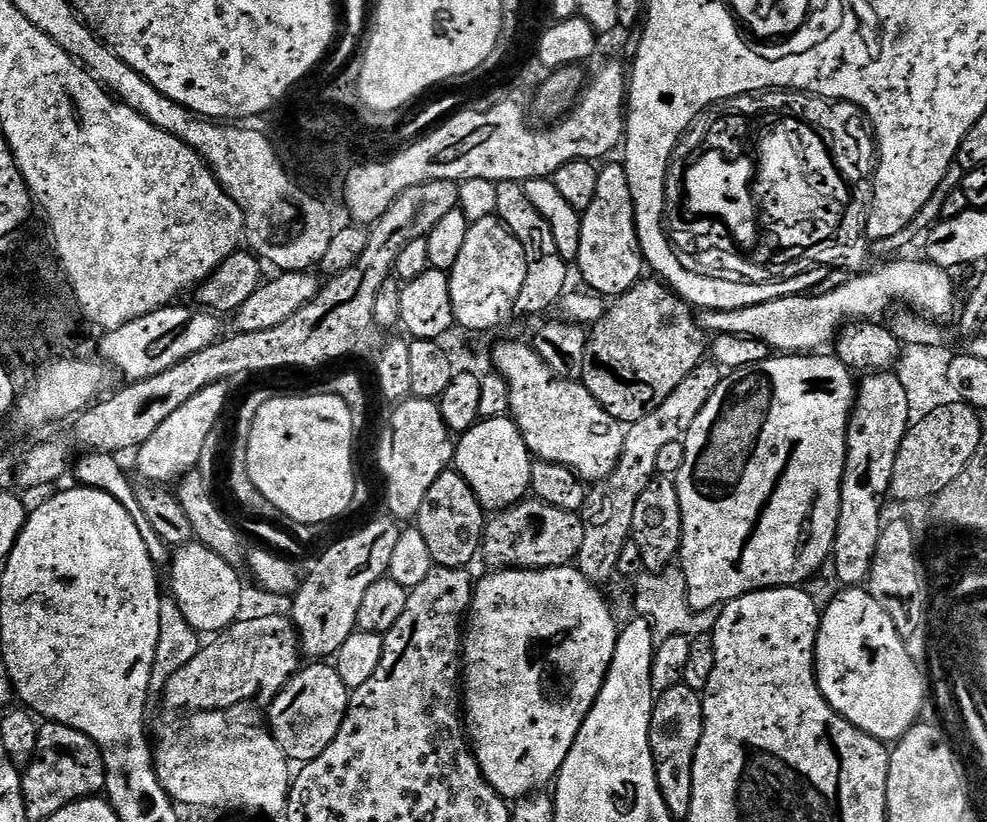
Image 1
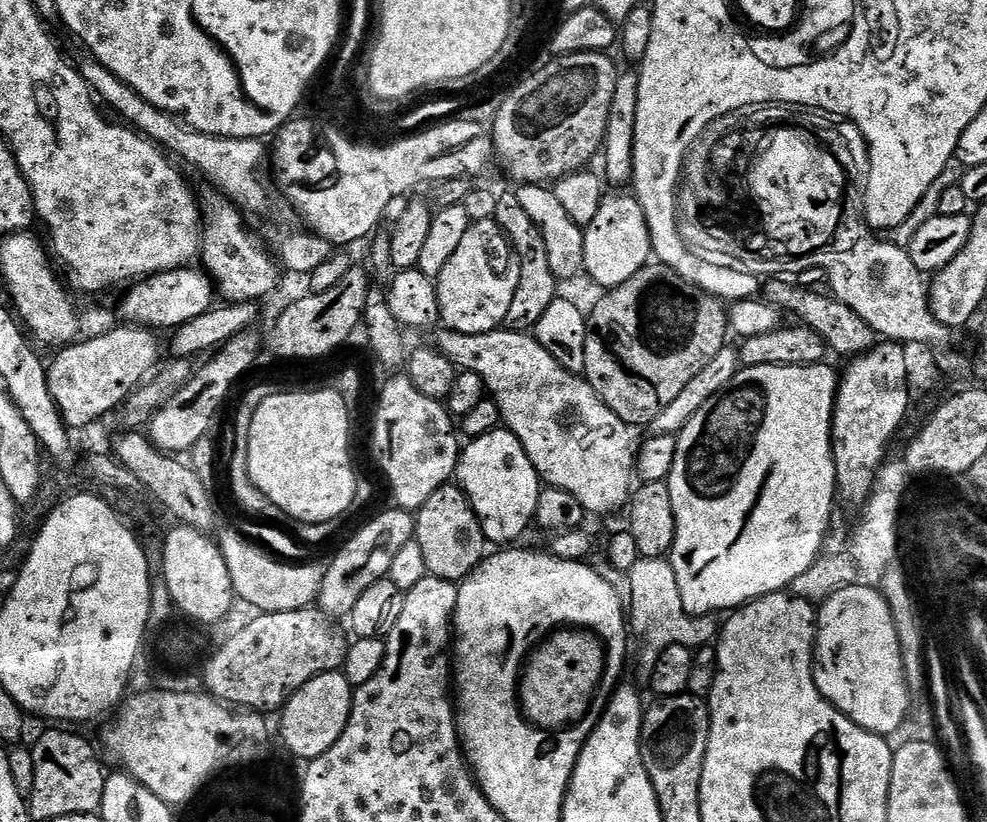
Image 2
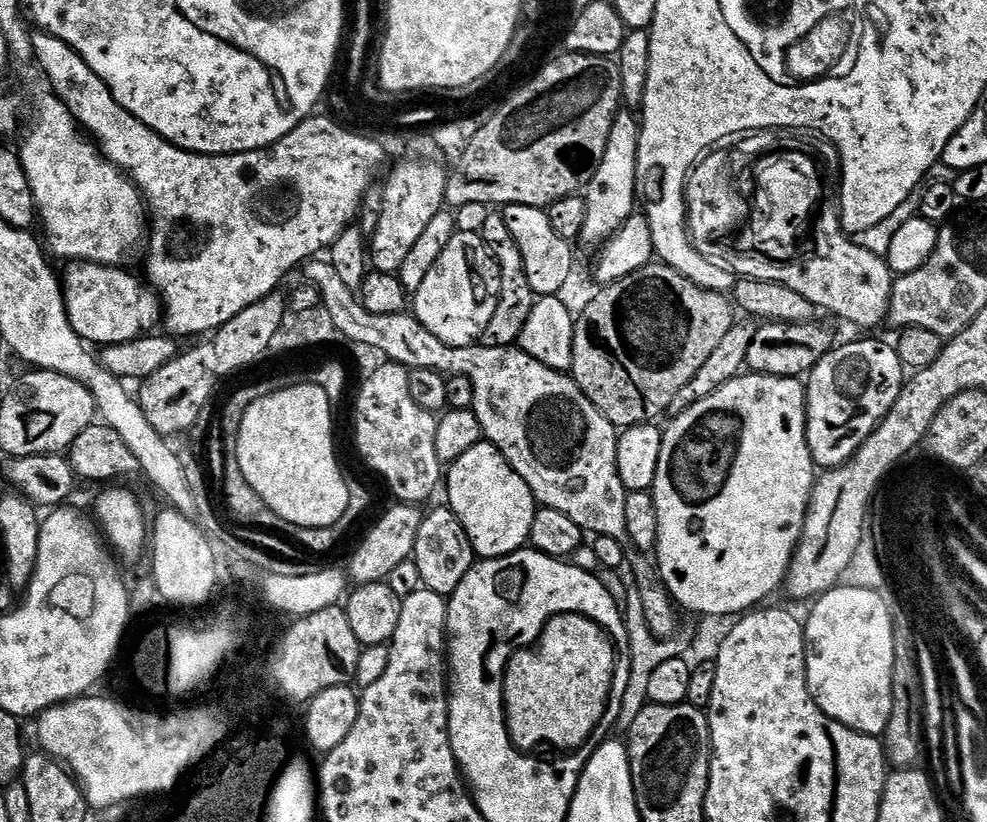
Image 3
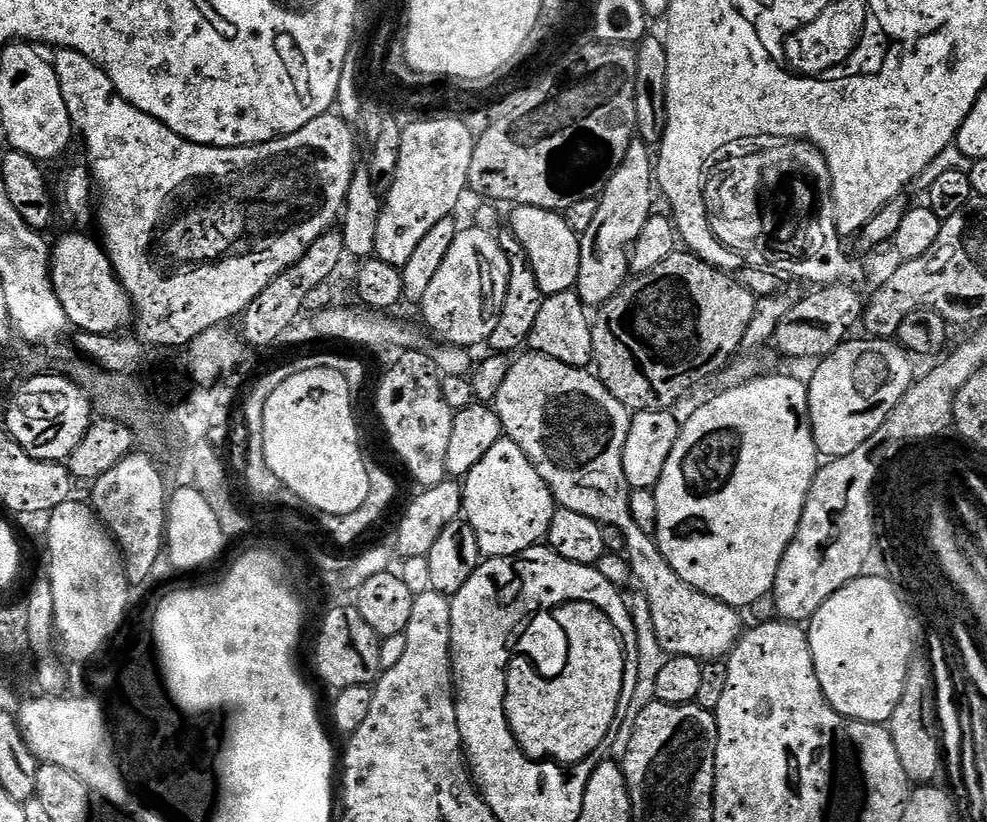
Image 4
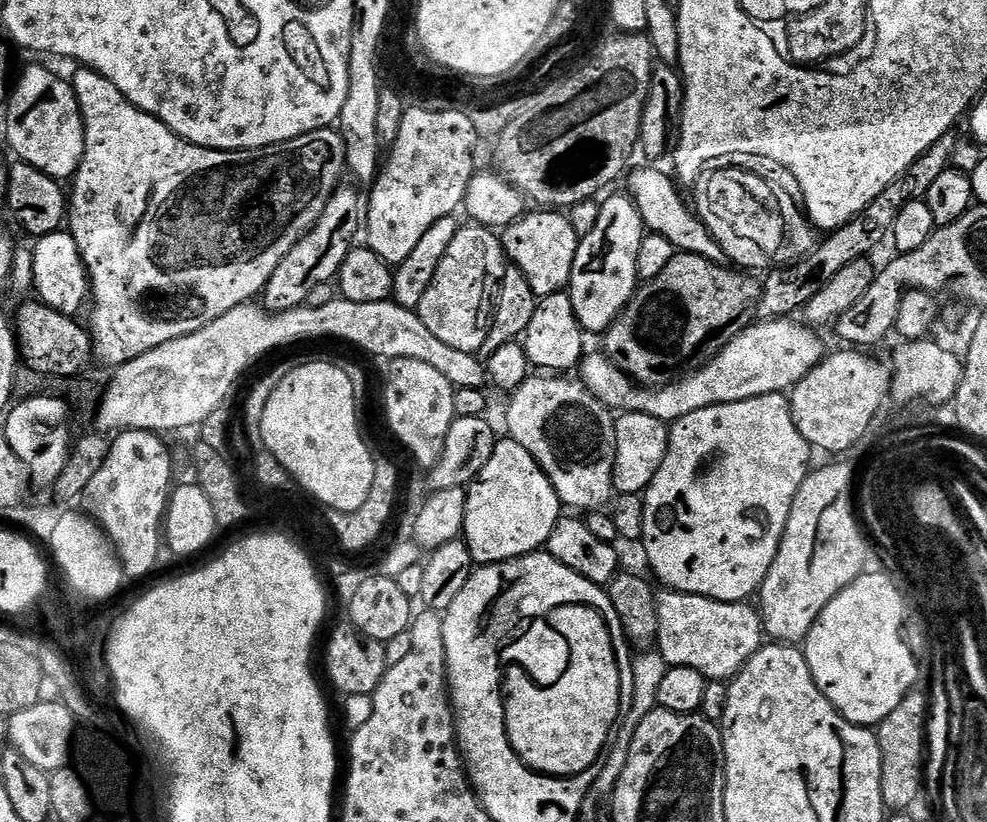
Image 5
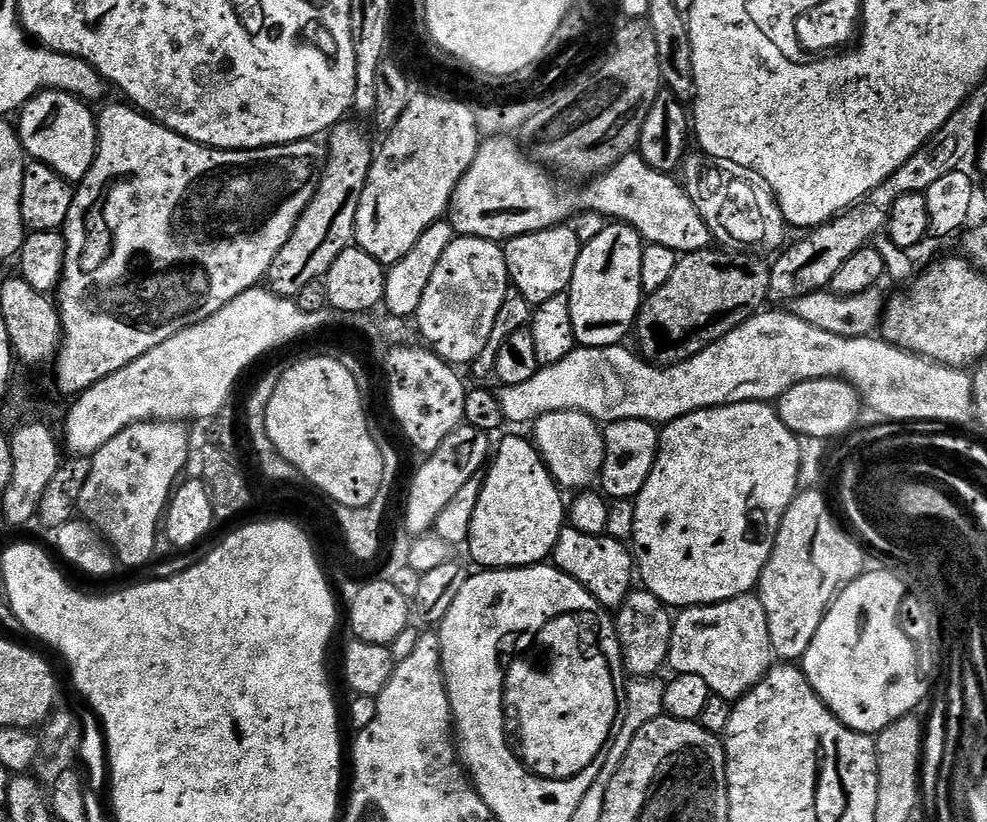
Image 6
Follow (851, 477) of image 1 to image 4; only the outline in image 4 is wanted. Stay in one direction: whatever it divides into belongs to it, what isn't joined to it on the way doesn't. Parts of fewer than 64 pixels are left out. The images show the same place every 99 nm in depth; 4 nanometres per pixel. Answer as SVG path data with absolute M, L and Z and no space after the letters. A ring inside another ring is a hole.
M849 339L836 345L831 354L823 357L815 365L816 373L813 374L812 380L807 381L808 423L812 425L812 437L816 443L816 451L821 457L835 458L850 454L850 450L858 450L858 446L862 446L862 442L866 442L866 438L870 438L870 434L874 434L874 430L882 426L882 422L892 413L894 406L898 406L904 392L914 383L913 357L900 344L891 339L863 339Z

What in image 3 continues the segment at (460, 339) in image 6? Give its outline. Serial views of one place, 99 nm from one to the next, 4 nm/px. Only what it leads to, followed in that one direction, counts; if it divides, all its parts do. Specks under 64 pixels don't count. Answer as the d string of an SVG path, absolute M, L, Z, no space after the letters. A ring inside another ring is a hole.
M456 231L454 238L446 242L438 262L430 266L422 286L414 290L414 315L426 329L454 347L475 345L479 336L487 333L490 318L498 310L504 272L493 245L482 237L480 232Z

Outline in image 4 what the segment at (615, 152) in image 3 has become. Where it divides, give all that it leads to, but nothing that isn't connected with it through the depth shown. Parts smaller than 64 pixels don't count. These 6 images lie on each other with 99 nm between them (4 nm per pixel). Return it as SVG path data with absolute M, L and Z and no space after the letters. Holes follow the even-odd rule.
M634 142L618 170L610 178L610 182L596 200L594 222L590 222L590 230L580 236L580 265L576 279L575 292L586 306L605 304L615 292L626 283L630 276L630 253L636 239L642 234L648 217L653 215L652 192L654 196L654 156L649 145L643 142Z

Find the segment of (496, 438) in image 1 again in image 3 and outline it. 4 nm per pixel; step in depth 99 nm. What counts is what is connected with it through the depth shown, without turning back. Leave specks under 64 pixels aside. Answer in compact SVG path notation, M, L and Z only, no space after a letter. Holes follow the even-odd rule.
M481 442L470 446L470 450L466 450L466 454L451 461L449 468L452 469L449 472L447 469L446 472L449 500L447 503L458 519L463 522L464 529L468 531L477 557L493 560L499 556L509 556L511 552L519 552L531 541L538 503L522 474L516 472L498 445Z

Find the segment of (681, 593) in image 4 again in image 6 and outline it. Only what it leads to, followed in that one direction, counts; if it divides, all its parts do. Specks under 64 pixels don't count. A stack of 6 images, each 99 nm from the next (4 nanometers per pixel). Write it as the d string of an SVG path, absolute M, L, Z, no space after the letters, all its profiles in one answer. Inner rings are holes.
M554 411L540 416L533 423L532 430L536 449L553 479L563 489L584 490L597 481L605 458L603 431L597 421L578 411ZM759 595L736 596L717 604L700 605L681 609L673 619L667 665L672 672L680 675L696 674L705 679L713 696L720 696L731 702L741 700L748 691L766 675L774 664L774 653L770 642L768 611L762 606Z

